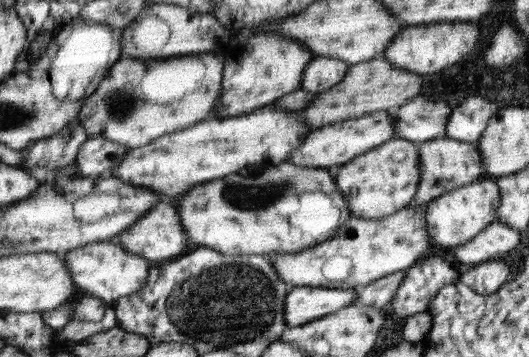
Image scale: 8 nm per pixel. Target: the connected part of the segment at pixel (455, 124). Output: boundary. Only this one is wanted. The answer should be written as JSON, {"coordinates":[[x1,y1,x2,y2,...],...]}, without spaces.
{"coordinates":[[468,97,464,103,453,109,446,122,445,136,461,142,479,141,488,122,499,111,498,103,491,97]]}

